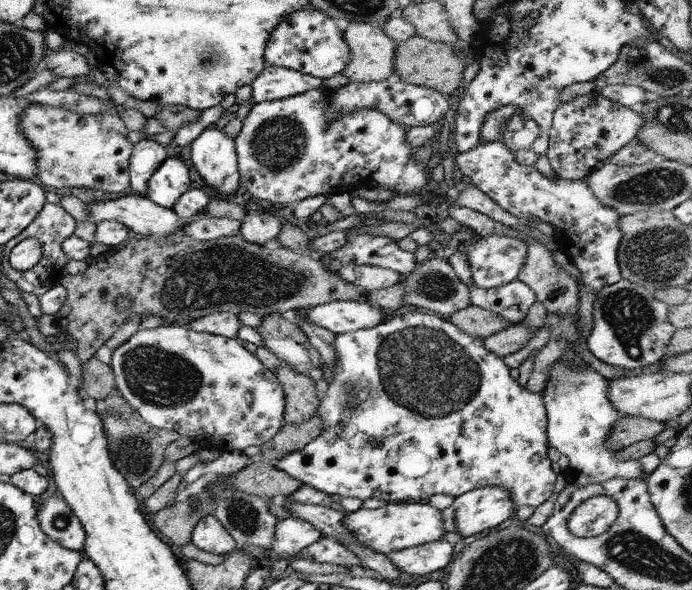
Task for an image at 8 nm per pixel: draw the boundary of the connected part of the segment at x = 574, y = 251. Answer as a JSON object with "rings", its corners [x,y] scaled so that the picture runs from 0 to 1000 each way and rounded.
{"rings":[[[721,234],[712,239],[694,241],[675,258],[660,259],[655,268],[666,298],[675,298],[681,310],[701,332],[705,332],[730,359],[744,366],[751,376],[759,378],[762,369],[776,369],[777,376],[788,376],[798,383],[799,407],[809,431],[814,431],[837,463],[838,486],[851,488],[858,500],[873,485],[884,483],[897,473],[895,451],[892,451],[892,417],[897,407],[897,393],[892,386],[895,364],[883,353],[871,349],[857,325],[851,322],[845,302],[840,305],[819,305],[806,300],[806,307],[790,305],[782,293],[769,283],[749,278],[741,269],[743,263]]]}

